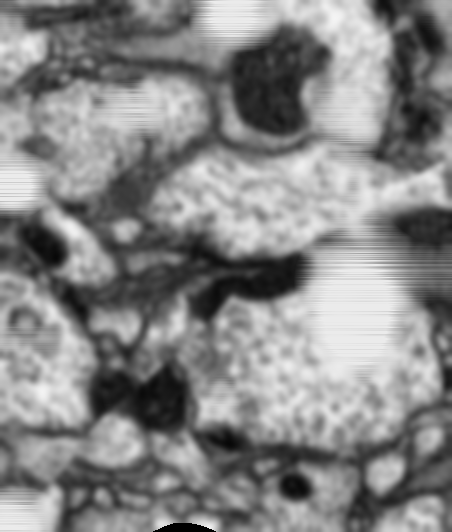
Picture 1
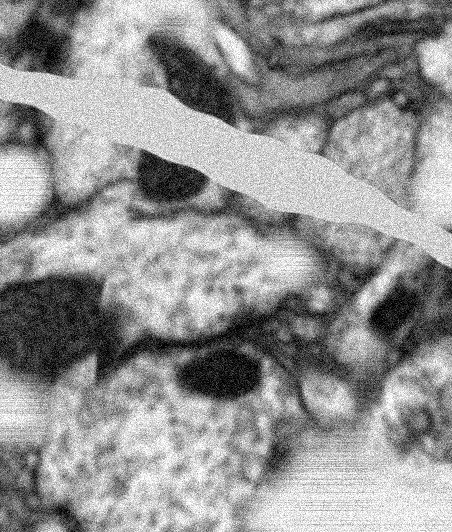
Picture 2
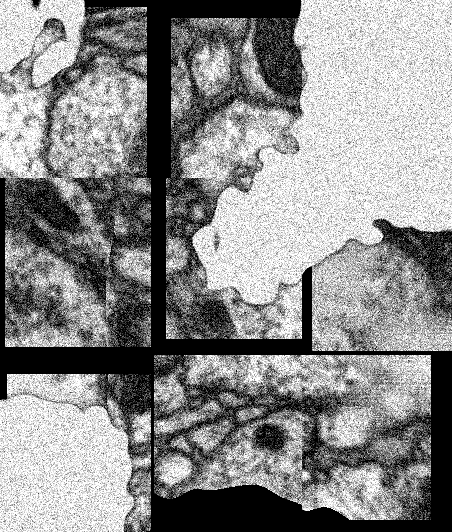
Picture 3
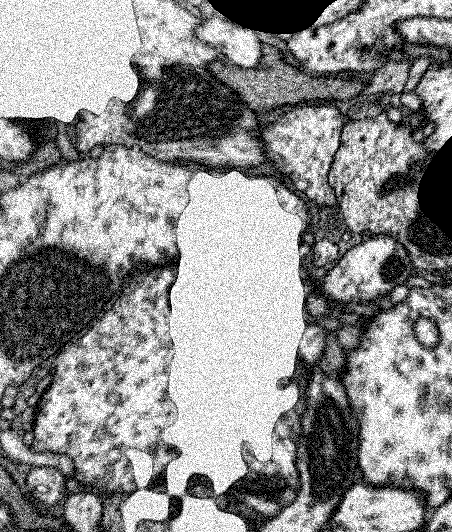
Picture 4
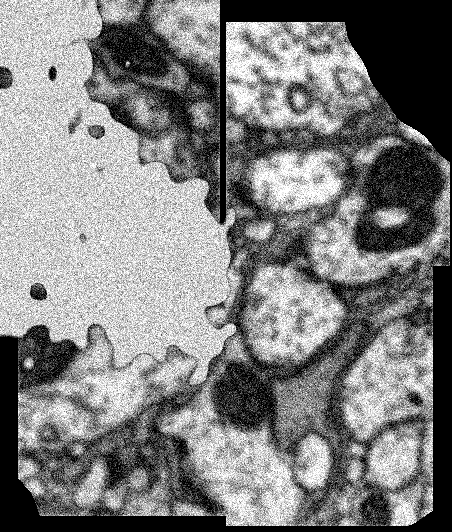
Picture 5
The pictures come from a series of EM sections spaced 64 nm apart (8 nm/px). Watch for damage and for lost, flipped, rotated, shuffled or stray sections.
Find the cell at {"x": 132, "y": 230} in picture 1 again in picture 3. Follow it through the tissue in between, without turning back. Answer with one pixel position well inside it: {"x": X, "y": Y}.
{"x": 138, "y": 179}

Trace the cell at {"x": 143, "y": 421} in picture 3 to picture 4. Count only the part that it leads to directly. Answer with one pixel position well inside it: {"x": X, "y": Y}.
{"x": 327, "y": 463}

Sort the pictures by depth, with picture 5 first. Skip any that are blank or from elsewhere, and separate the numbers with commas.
5, 4, 1, 2, 3

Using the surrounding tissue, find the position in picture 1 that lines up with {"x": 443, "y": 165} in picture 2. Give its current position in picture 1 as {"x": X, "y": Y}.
{"x": 14, "y": 133}

